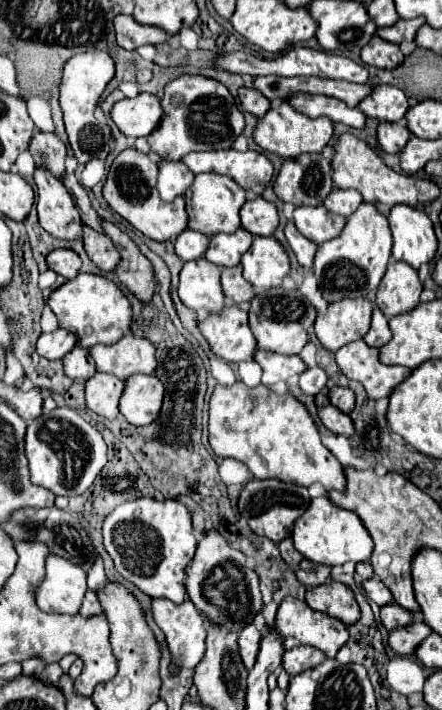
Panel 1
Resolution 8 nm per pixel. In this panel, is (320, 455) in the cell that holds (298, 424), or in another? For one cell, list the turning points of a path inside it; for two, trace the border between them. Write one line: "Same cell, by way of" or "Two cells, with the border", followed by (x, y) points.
Same cell, by way of (309, 438)

